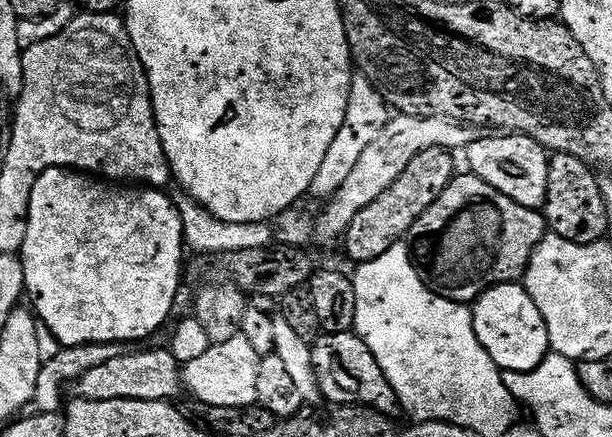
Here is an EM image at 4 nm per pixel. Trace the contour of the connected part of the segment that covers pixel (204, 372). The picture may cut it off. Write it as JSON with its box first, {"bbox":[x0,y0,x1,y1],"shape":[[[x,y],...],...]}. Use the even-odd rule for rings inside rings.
{"bbox":[185,333,260,409],"shape":[[[242,333],[233,337],[233,341],[212,343],[211,348],[197,361],[185,364],[185,387],[192,391],[198,402],[207,407],[237,407],[250,409],[259,402],[257,393],[257,373],[259,372],[260,355]]]}

